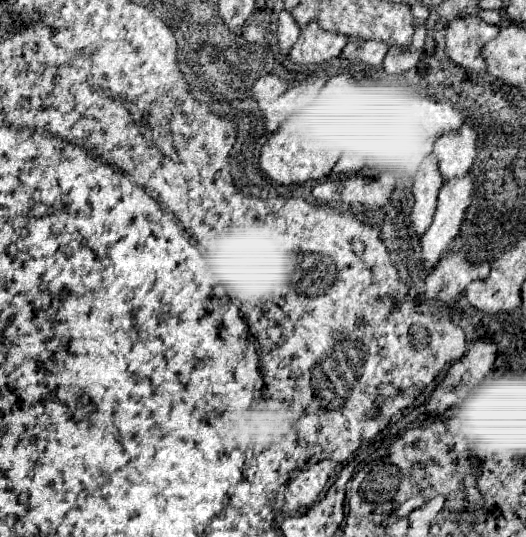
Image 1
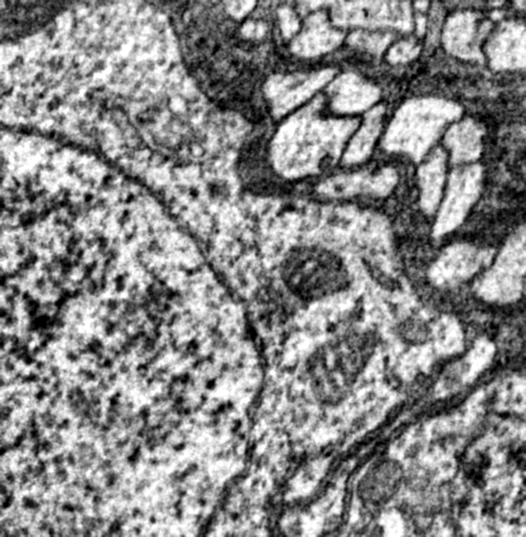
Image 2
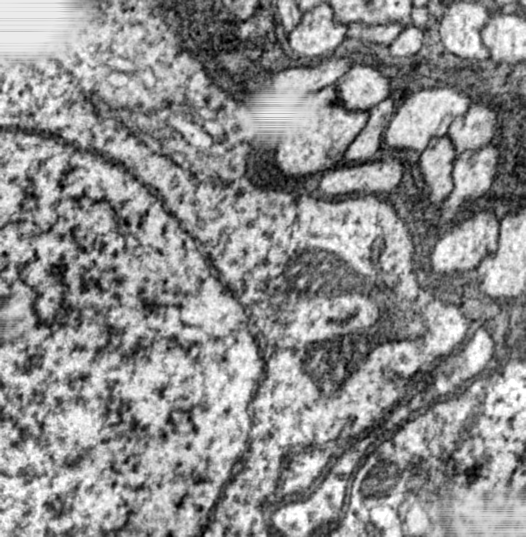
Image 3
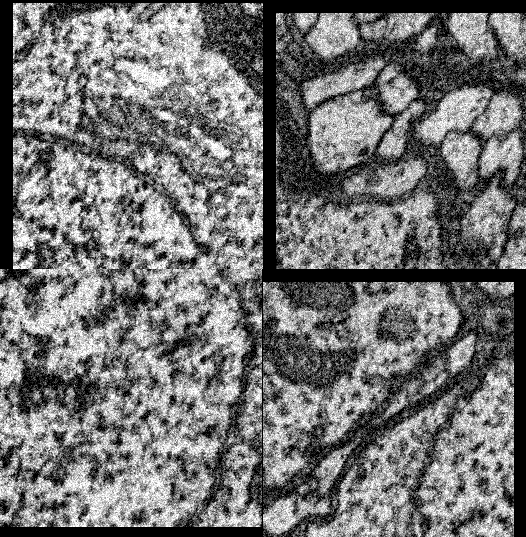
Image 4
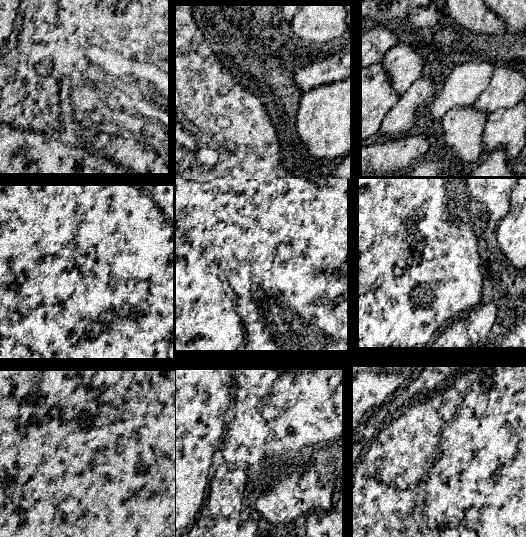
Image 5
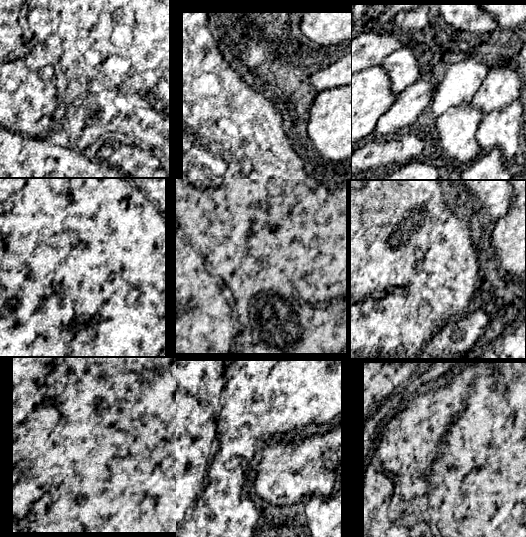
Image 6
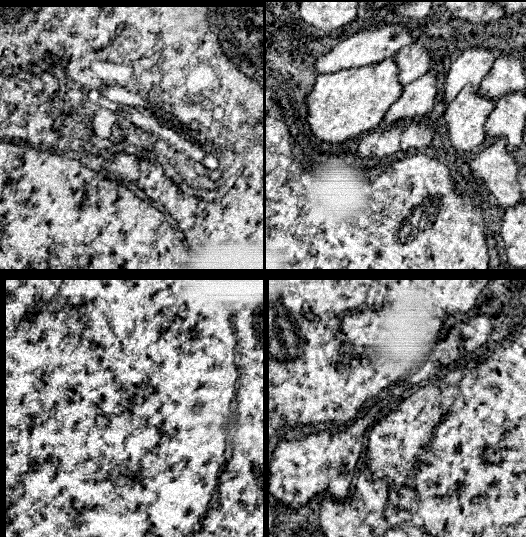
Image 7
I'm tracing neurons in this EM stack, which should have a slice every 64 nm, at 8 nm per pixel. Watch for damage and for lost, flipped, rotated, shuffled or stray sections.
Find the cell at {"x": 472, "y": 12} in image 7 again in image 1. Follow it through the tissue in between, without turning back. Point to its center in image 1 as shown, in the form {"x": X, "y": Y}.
{"x": 465, "y": 37}

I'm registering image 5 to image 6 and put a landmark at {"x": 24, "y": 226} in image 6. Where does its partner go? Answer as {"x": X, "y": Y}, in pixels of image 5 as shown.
{"x": 32, "y": 234}

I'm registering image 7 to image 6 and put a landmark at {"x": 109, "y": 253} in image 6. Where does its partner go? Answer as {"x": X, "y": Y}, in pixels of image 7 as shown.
{"x": 120, "y": 261}

